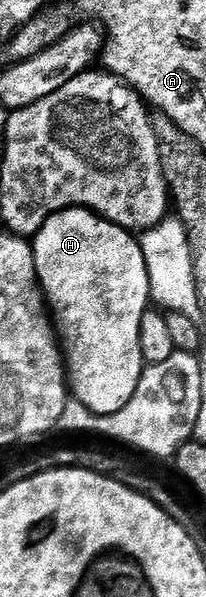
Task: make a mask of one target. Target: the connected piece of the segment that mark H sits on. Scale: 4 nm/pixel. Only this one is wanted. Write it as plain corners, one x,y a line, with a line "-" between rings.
68,208
47,218
31,243
37,280
41,283
55,325
72,395
100,416
123,410
135,394
139,378
147,367
139,346
139,326
143,314
150,311
151,297
147,262
143,258
140,239
128,228
104,220
90,208

